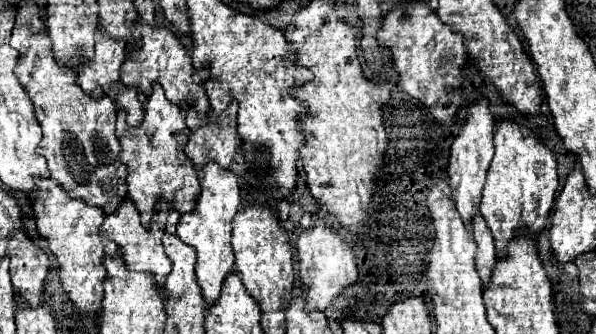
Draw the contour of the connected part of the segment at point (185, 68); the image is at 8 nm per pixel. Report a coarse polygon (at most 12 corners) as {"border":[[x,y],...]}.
{"border":[[136,21],[142,45],[128,49],[122,83],[148,95],[158,81],[188,103],[188,49],[166,25]]}

